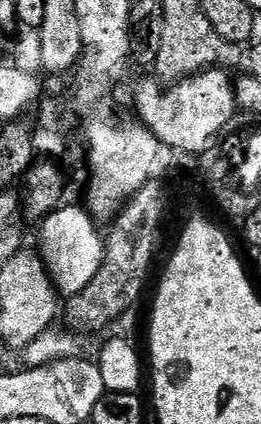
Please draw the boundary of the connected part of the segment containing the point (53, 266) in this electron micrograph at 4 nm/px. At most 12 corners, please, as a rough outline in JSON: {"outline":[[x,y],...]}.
{"outline":[[85,209],[46,215],[44,259],[69,299],[100,272],[103,235]]}

